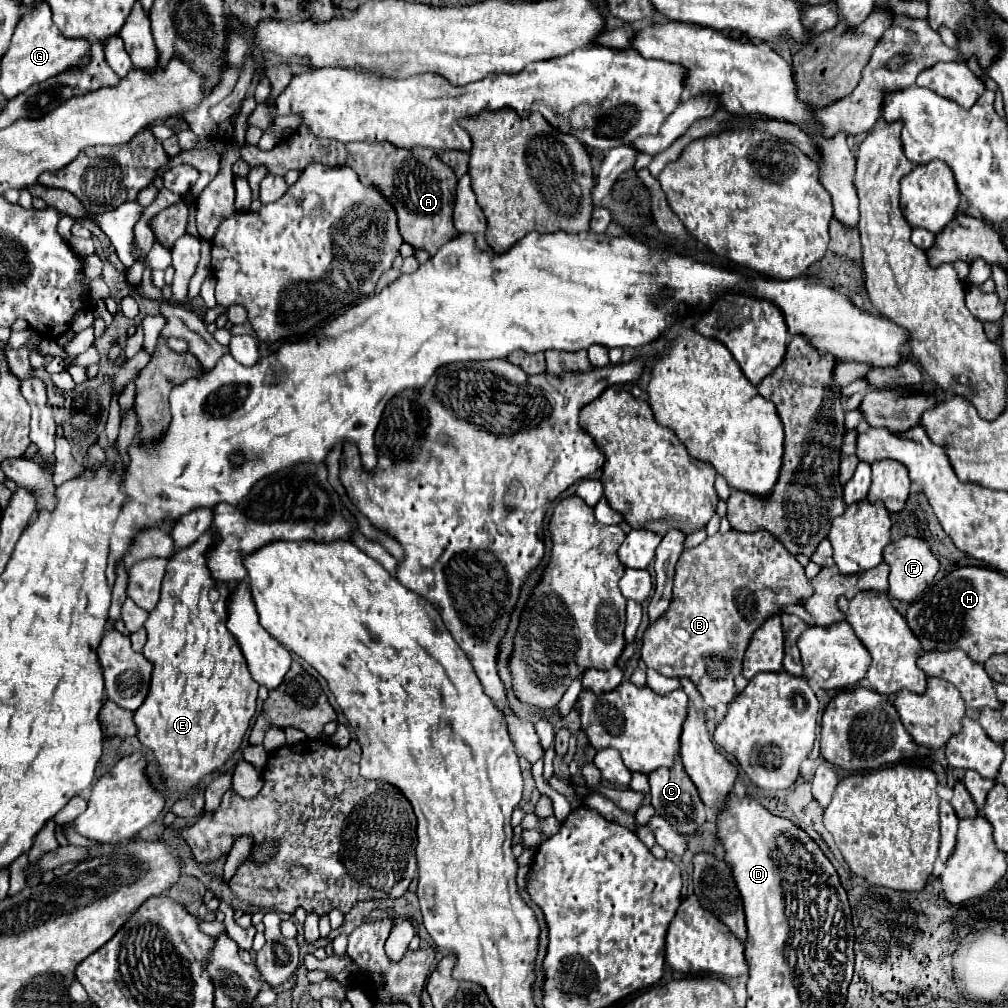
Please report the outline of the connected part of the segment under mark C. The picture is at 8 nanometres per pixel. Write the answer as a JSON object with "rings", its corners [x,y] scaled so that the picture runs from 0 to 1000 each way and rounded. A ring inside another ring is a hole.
{"rings":[[[674,751],[670,755],[668,763],[652,763],[644,769],[644,779],[646,779],[646,799],[650,805],[664,816],[668,818],[674,826],[678,828],[693,828],[697,826],[697,816],[699,816],[699,799],[693,793],[693,787],[680,767]]]}

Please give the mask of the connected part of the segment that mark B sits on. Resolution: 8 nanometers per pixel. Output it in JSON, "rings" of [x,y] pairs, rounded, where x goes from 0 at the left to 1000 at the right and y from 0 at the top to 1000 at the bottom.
{"rings":[[[723,527],[719,531],[715,529],[709,529],[707,533],[701,533],[695,541],[688,543],[688,545],[680,545],[672,557],[672,568],[670,568],[670,580],[668,580],[668,594],[666,594],[666,600],[662,604],[662,608],[650,616],[646,622],[640,624],[638,628],[638,642],[636,642],[636,654],[640,656],[640,660],[644,664],[650,664],[654,666],[656,670],[660,672],[684,672],[689,682],[693,684],[693,688],[697,689],[697,695],[699,695],[699,701],[711,701],[713,697],[717,699],[723,699],[731,686],[729,686],[729,680],[727,680],[727,674],[735,668],[735,658],[737,658],[737,650],[739,650],[739,644],[745,636],[745,630],[767,610],[775,610],[777,608],[777,602],[779,600],[797,600],[799,594],[803,594],[807,590],[807,582],[803,580],[803,574],[799,572],[799,564],[793,561],[793,557],[785,551],[785,549],[779,549],[779,543],[769,535],[765,533],[765,529],[731,529],[731,527]]]}

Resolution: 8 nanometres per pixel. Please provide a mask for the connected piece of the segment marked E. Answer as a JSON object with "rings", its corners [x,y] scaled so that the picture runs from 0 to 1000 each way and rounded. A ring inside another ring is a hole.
{"rings":[[[205,525],[191,541],[188,541],[188,545],[180,545],[180,547],[176,547],[176,549],[170,551],[170,555],[168,555],[168,559],[166,559],[166,568],[164,568],[164,574],[162,574],[160,594],[158,594],[156,602],[148,608],[148,612],[146,612],[146,616],[144,616],[146,638],[144,638],[144,642],[142,642],[142,650],[144,650],[148,656],[152,656],[154,662],[152,662],[152,672],[150,672],[148,689],[146,689],[144,697],[134,705],[134,711],[132,711],[132,713],[134,713],[134,719],[136,719],[136,731],[138,731],[138,735],[142,737],[142,741],[146,741],[146,743],[152,745],[152,749],[154,749],[154,753],[156,753],[160,765],[162,765],[162,769],[166,769],[164,781],[176,783],[176,785],[180,785],[180,787],[186,787],[186,785],[193,783],[193,777],[195,777],[201,769],[213,767],[213,765],[237,743],[239,733],[241,733],[243,725],[247,723],[249,711],[253,709],[253,703],[255,703],[253,697],[255,697],[255,684],[257,684],[257,680],[249,674],[249,668],[245,666],[241,648],[239,648],[239,644],[237,644],[233,632],[231,632],[229,626],[225,624],[225,610],[227,610],[227,608],[225,608],[225,596],[227,596],[229,584],[227,584],[227,580],[223,580],[223,578],[213,578],[211,572],[209,572],[209,568],[207,568],[207,564],[205,564],[203,553],[205,553],[207,545],[211,545],[211,539],[213,539],[213,537],[211,537],[211,525]],[[211,582],[217,584],[217,588],[219,588],[217,596],[213,596],[213,598],[209,598],[209,596],[205,594],[205,588],[207,588],[207,584],[211,584]]]}

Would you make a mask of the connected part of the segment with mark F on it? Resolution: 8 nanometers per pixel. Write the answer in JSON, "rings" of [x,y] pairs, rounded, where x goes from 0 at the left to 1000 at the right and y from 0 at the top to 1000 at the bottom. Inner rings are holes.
{"rings":[[[896,533],[890,539],[882,539],[876,547],[876,557],[884,561],[884,568],[882,568],[882,590],[904,598],[908,596],[928,574],[930,566],[932,566],[932,555],[924,549],[920,537],[910,535],[910,533]]]}

